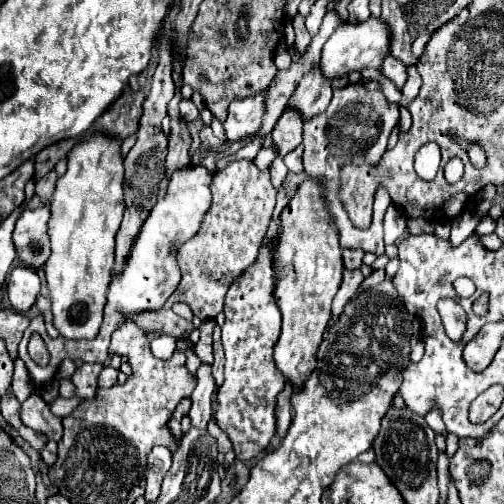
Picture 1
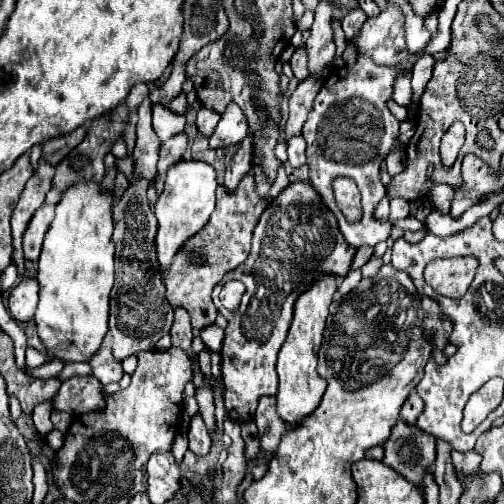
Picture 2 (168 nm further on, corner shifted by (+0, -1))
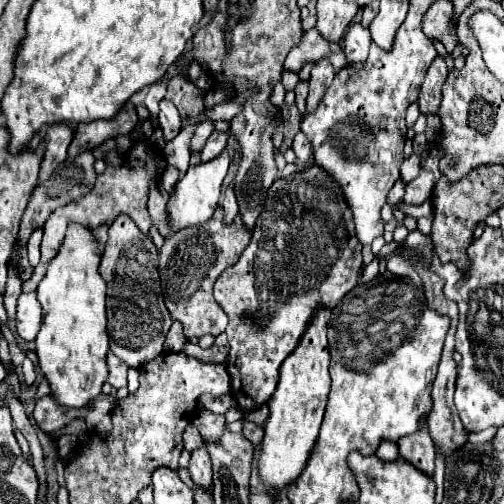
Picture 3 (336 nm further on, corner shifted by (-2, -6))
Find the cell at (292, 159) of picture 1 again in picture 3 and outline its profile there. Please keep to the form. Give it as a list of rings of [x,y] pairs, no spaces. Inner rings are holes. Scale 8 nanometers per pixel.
[[[299,132],[299,134],[293,138],[293,146],[291,146],[291,148],[295,150],[295,156],[297,156],[297,162],[299,162],[299,164],[305,164],[305,162],[311,158],[311,154],[313,154],[311,144],[309,144],[309,140],[305,138],[303,132]]]

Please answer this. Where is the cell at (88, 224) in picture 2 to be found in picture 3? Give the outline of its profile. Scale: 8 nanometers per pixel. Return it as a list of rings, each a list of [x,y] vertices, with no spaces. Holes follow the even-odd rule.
[[[71,222],[57,256],[49,262],[47,274],[37,288],[43,324],[35,338],[35,354],[51,384],[51,394],[69,408],[87,406],[101,394],[101,386],[107,378],[107,282],[99,274],[99,264],[101,252],[93,228]]]

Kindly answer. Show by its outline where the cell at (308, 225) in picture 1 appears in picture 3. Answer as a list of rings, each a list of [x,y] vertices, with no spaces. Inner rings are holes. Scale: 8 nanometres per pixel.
[[[327,308],[315,310],[305,334],[297,348],[285,358],[279,370],[279,384],[269,404],[269,420],[265,424],[265,436],[261,442],[259,476],[269,492],[285,488],[301,472],[309,458],[309,452],[317,440],[323,420],[327,394],[331,386],[329,378],[329,344],[327,344]]]

